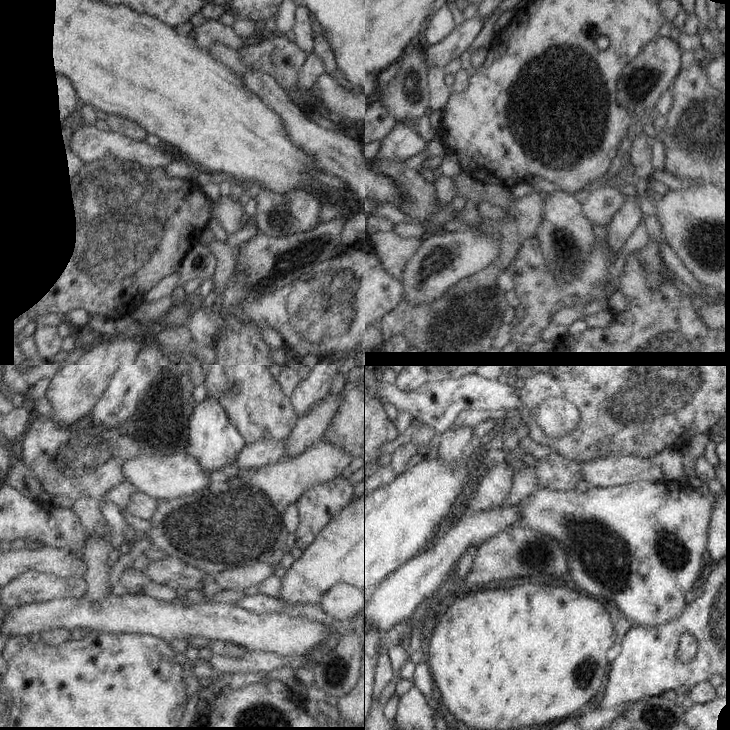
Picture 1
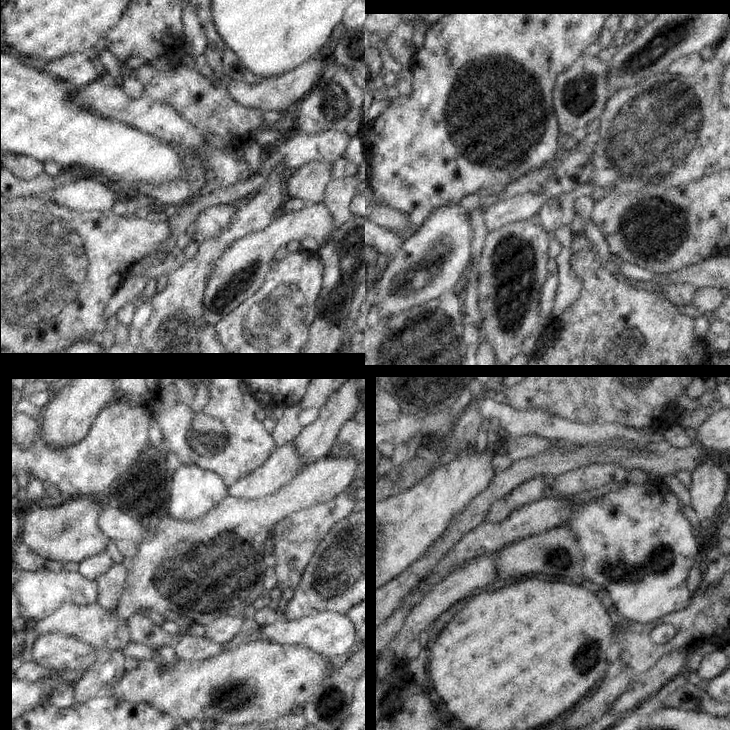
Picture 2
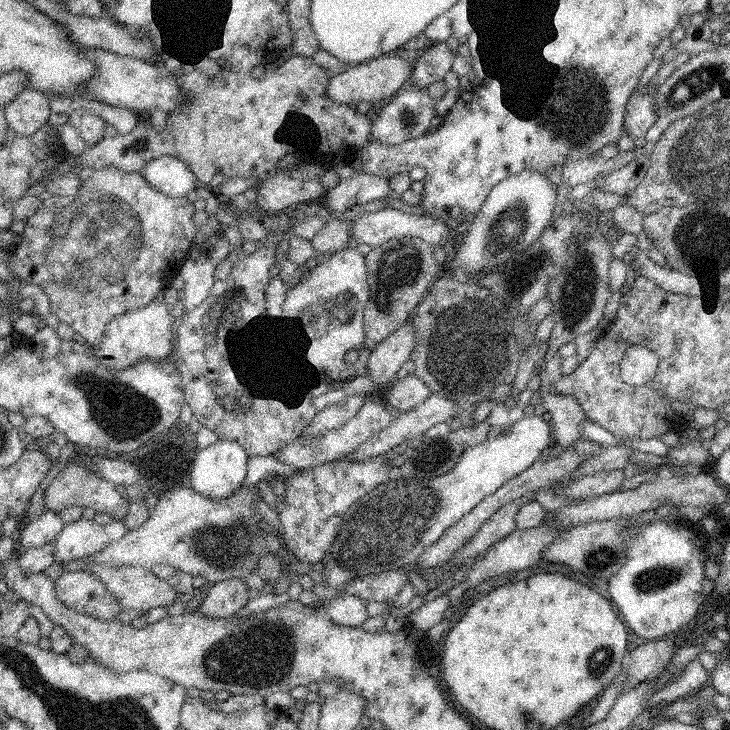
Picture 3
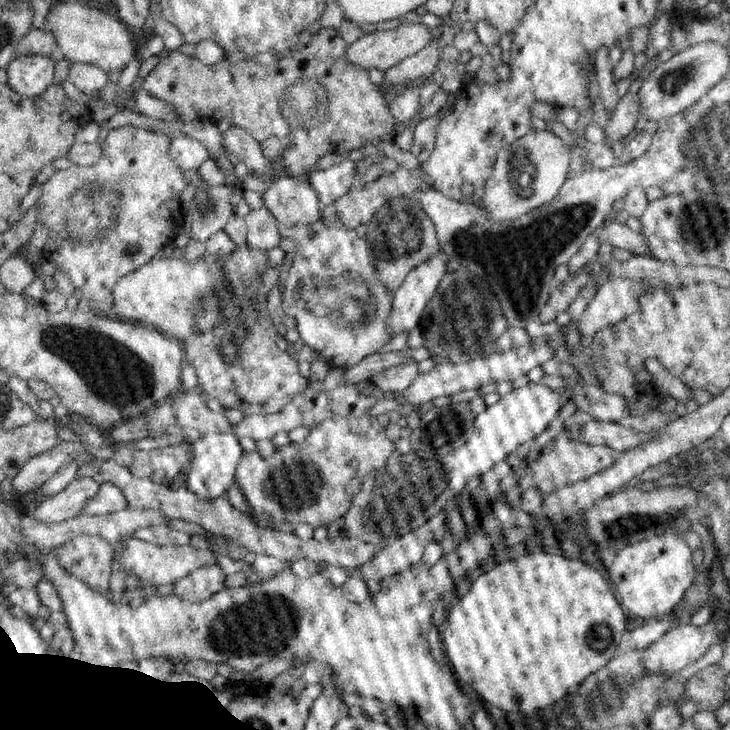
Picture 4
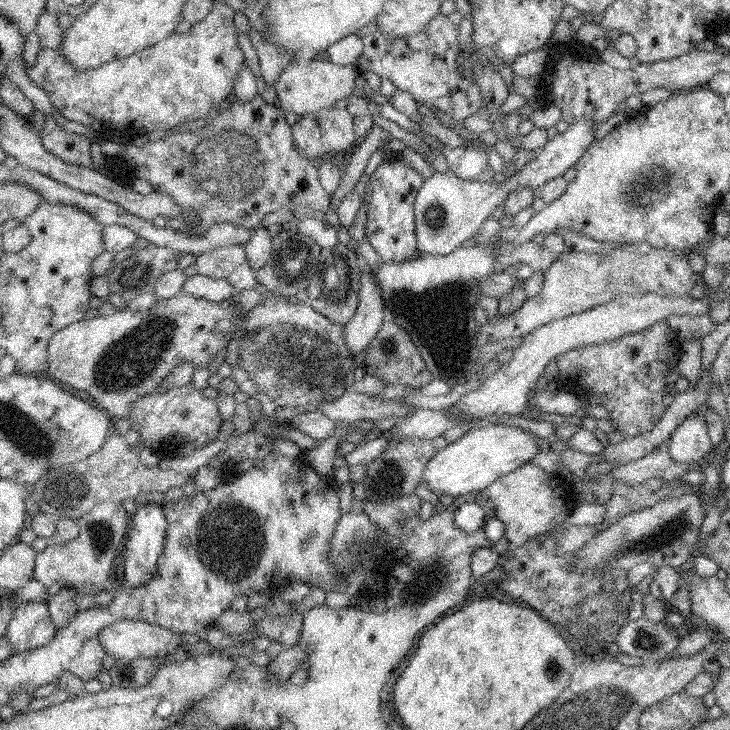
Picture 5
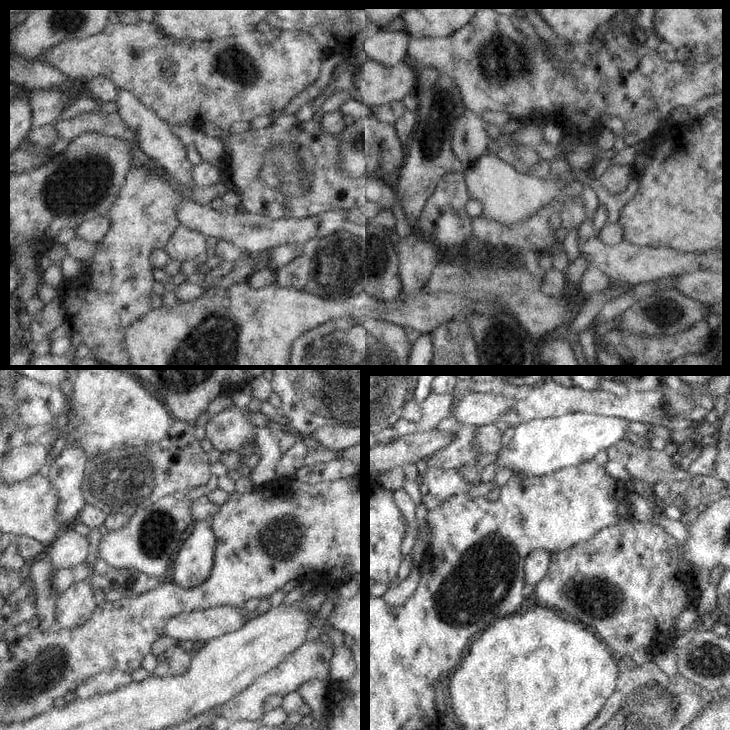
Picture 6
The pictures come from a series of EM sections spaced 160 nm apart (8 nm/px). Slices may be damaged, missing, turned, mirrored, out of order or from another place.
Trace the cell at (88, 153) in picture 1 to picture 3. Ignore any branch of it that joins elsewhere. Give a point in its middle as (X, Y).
(167, 175)

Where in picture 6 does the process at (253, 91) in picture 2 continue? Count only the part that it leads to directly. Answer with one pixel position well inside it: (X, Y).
(365, 82)

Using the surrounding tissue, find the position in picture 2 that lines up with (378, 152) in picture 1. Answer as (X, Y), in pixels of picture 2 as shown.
(312, 159)

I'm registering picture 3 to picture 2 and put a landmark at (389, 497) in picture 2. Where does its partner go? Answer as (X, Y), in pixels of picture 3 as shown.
(417, 479)

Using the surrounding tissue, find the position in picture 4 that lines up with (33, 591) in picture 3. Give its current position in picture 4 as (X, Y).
(30, 558)

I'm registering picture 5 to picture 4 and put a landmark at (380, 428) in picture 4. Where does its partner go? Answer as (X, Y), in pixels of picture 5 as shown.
(314, 474)

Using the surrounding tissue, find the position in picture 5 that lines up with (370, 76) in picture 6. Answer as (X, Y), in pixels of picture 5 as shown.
(325, 71)

